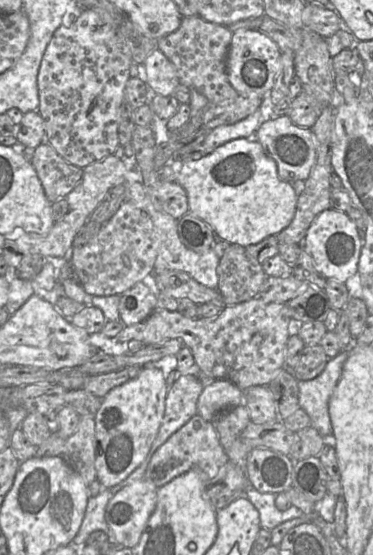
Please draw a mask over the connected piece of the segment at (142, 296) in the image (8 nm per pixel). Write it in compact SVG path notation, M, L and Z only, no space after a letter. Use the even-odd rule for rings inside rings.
M143 282L120 295L118 311L124 326L132 326L144 321L157 307L156 294Z

